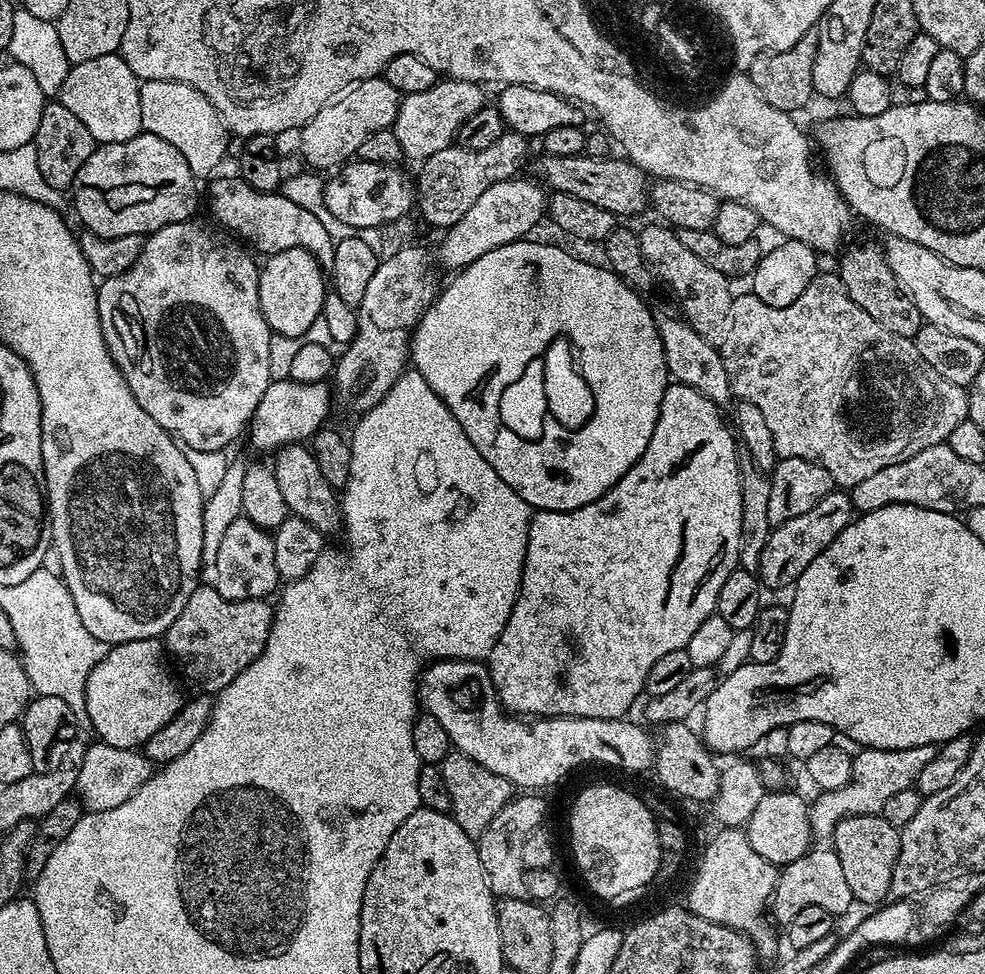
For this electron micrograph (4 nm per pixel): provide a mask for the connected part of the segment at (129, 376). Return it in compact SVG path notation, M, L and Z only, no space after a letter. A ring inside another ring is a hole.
M185 222L183 224L171 224L162 230L151 233L147 237L142 254L138 262L127 265L117 276L112 276L108 281L99 285L96 300L102 309L102 319L109 329L112 328L120 336L114 334L108 336L108 348L112 351L112 357L116 359L120 373L126 378L134 398L185 449L193 448L200 451L216 451L227 449L227 444L232 444L240 435L245 435L246 429L251 425L252 416L256 413L258 402L262 402L262 394L266 394L268 385L272 383L270 376L269 353L270 340L273 335L272 327L266 322L262 314L262 306L258 298L258 282L260 281L260 268L255 264L238 245L227 231L219 227L207 228L197 222Z

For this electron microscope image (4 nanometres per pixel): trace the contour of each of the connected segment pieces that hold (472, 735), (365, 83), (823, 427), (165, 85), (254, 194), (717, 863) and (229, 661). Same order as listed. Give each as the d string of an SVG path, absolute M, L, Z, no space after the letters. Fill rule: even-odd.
M438 660L425 667L419 678L419 697L427 715L442 722L452 739L452 747L461 756L469 756L474 762L502 774L517 789L544 790L556 784L567 772L575 770L579 764L609 764L612 768L625 768L628 772L640 772L643 768L651 769L654 764L654 740L647 736L636 724L627 724L627 719L612 720L595 718L577 720L575 718L536 718L531 723L504 711L492 689L489 669L475 660Z
M373 78L370 80L361 80L359 84L347 89L343 94L336 97L332 103L327 104L322 110L318 110L318 114L314 114L314 118L310 118L308 123L303 128L299 129L298 136L300 136L300 152L304 155L304 160L309 169L321 170L320 168L332 168L328 170L336 170L341 166L348 163L349 160L353 159L359 153L362 142L366 142L366 138L370 138L376 132L383 132L391 129L392 124L396 121L396 115L398 114L398 106L400 105L402 94L398 90L394 90L394 86L390 86L390 82L383 78Z
M821 271L815 280L806 286L806 290L790 306L775 308L766 302L759 300L757 296L745 294L737 295L730 306L730 314L726 314L726 322L718 337L720 356L724 359L726 374L730 378L733 397L750 402L762 410L766 417L766 423L770 425L770 434L774 434L774 450L779 459L804 458L825 468L832 476L833 485L841 489L850 490L858 482L870 478L870 474L882 470L882 466L890 466L894 461L901 459L905 454L911 454L918 450L926 450L935 444L942 444L947 441L949 434L958 426L958 422L968 419L968 394L965 388L954 382L946 382L938 370L933 370L926 363L926 358L918 354L918 346L915 339L890 334L886 326L874 322L854 298L846 290L846 286L840 281L835 271Z
M146 80L140 84L140 127L170 142L198 178L211 177L228 152L230 136L216 108L194 86L182 82Z
M238 176L217 178L210 182L213 183L208 190L208 200L210 210L221 227L248 240L258 251L264 252L263 255L302 248L314 254L322 268L332 268L335 240L314 214L297 206L279 192L258 192Z
M720 828L717 833L705 846L692 872L686 907L689 912L706 918L712 924L721 924L735 932L744 933L761 957L772 956L776 952L777 929L770 920L768 925L764 911L767 908L769 911L770 901L776 894L777 865L766 862L762 854L755 853L741 829Z
M198 586L186 598L182 614L164 633L166 652L180 663L180 668L194 683L208 694L221 692L252 660L257 660L268 641L272 629L273 605L263 600L231 600L222 598L214 586Z

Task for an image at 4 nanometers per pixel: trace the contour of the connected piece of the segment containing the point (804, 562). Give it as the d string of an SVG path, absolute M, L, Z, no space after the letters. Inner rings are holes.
M834 490L822 498L822 502L817 502L811 510L806 510L806 514L798 514L798 518L790 518L790 522L782 522L775 525L766 538L766 546L762 550L760 559L760 570L758 579L765 588L784 588L787 589L795 585L797 578L842 534L842 530L854 519L854 509L852 507L852 497L847 491Z

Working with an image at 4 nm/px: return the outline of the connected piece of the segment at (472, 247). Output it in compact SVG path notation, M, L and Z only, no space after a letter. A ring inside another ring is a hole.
M513 178L490 185L479 195L470 210L458 218L440 240L440 260L451 270L465 268L470 262L482 258L489 250L525 239L534 222L545 219L546 192L535 179Z

